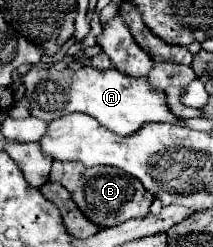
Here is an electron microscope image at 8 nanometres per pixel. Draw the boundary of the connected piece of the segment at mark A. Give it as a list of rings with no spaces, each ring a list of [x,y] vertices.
[[[33,66],[27,74],[21,76],[25,88],[25,98],[31,104],[29,114],[51,122],[71,112],[83,112],[97,118],[105,128],[119,136],[129,136],[137,132],[145,122],[169,122],[179,124],[179,118],[173,116],[165,104],[165,94],[153,90],[147,78],[129,78],[117,70],[95,70],[83,66],[79,70],[53,70],[45,66]]]

